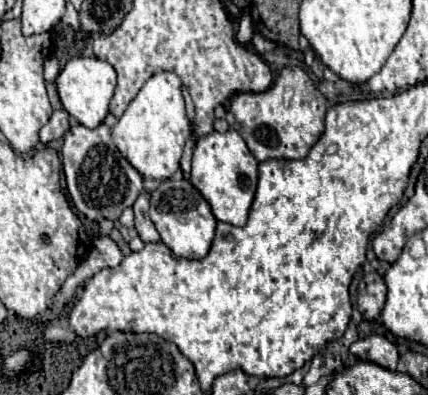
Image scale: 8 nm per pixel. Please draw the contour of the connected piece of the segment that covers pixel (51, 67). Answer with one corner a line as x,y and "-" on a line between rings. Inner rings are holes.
49,56
45,60
45,80
47,80
47,84
53,84
57,74
59,74
59,60
55,56

